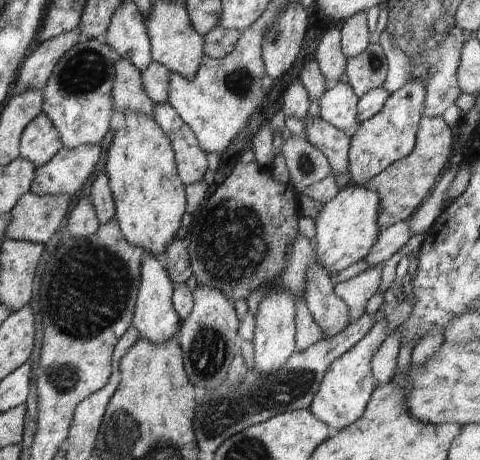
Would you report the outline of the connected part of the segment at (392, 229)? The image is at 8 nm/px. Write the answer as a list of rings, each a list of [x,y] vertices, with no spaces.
[[[400,221],[392,226],[381,229],[378,237],[371,246],[371,251],[365,256],[364,261],[377,266],[381,262],[388,261],[397,253],[412,237],[408,222]]]

